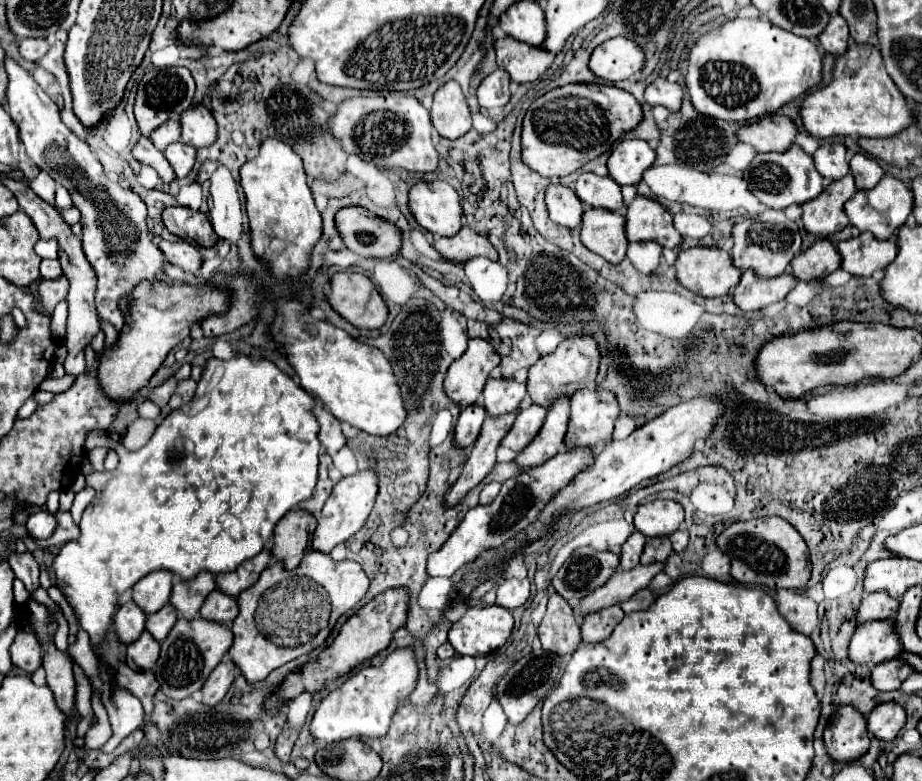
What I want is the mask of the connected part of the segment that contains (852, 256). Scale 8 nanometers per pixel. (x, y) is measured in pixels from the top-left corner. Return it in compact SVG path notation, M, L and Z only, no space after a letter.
M860 233L848 241L838 243L838 251L842 255L842 269L852 275L868 277L876 269L884 269L894 261L898 245L896 237L880 241L872 233Z

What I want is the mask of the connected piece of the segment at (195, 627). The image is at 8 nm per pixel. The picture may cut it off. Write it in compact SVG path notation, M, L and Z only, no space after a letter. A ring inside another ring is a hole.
M180 617L168 637L162 641L162 651L156 661L156 679L160 683L160 691L168 699L186 699L194 691L202 689L210 671L222 661L232 645L232 631L226 625L212 623L208 619L196 617L194 621L184 621Z

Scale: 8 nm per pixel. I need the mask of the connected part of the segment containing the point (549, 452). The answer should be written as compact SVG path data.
M558 397L548 409L548 415L540 433L532 439L532 443L524 451L516 455L514 461L522 469L530 469L554 457L564 447L568 419L570 419L570 397Z

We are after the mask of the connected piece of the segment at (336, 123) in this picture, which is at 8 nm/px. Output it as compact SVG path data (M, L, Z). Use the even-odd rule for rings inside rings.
M388 95L344 99L338 105L338 111L328 119L328 127L348 155L360 155L376 167L404 169L412 173L432 173L438 169L440 155L430 139L430 113L414 97Z

